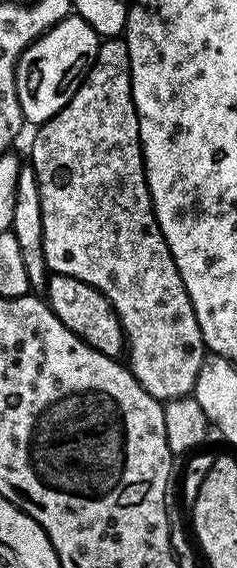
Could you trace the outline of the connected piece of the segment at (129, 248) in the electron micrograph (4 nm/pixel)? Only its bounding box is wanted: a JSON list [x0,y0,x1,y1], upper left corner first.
[28,40,208,403]

